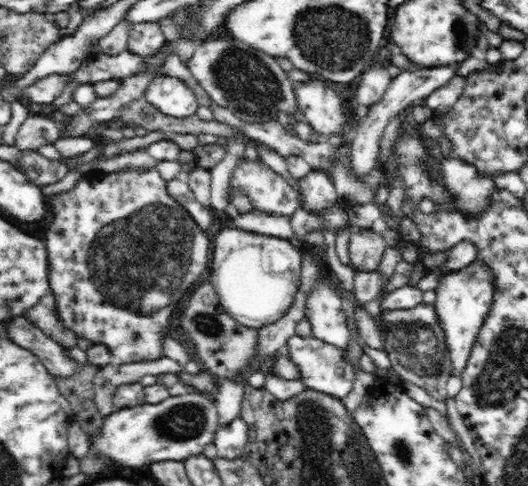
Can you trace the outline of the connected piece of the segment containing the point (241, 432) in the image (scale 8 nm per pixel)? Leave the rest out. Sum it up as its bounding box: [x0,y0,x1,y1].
[213,416,250,459]

